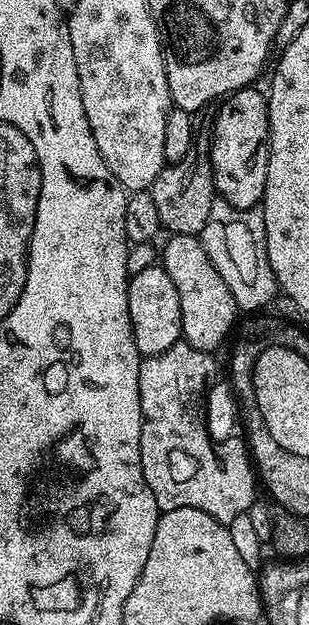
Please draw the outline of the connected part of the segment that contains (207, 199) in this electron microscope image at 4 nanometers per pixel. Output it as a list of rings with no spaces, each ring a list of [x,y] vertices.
[[[198,113],[193,116],[194,128],[192,129],[192,145],[188,153],[179,163],[172,163],[163,167],[156,177],[156,181],[148,189],[152,201],[156,201],[156,213],[160,213],[160,221],[163,228],[170,235],[196,235],[201,236],[204,225],[210,219],[212,205],[216,198],[214,189],[214,170],[210,160],[210,137],[212,134],[212,123],[209,118],[205,119],[205,114]]]

